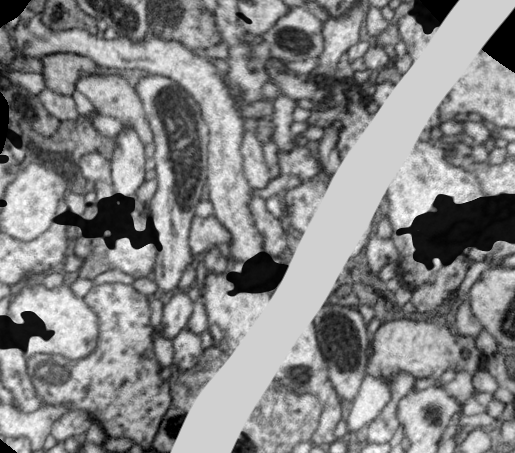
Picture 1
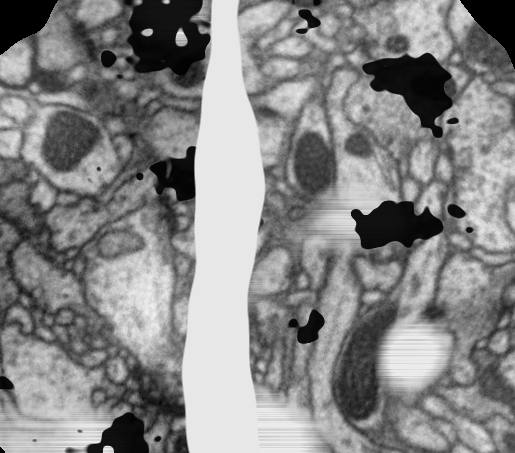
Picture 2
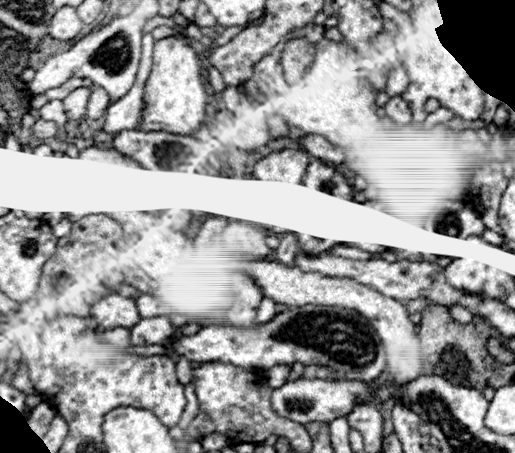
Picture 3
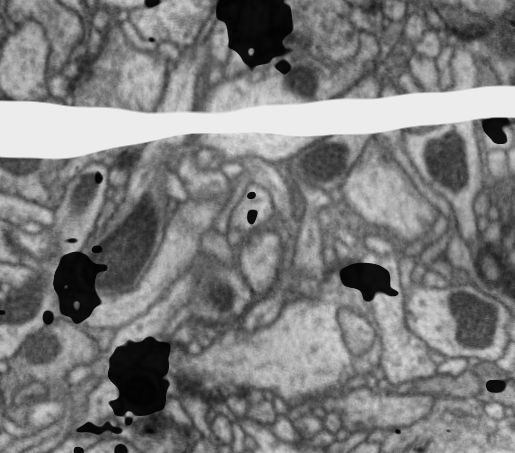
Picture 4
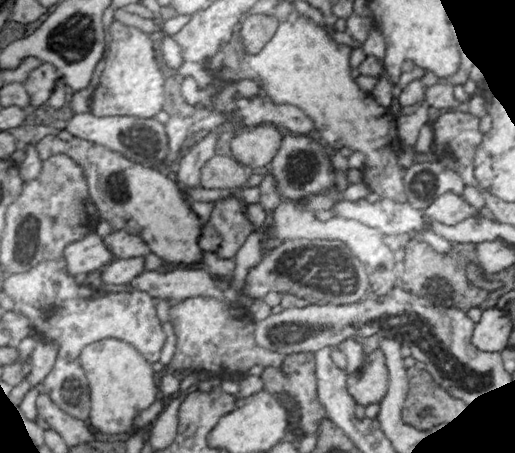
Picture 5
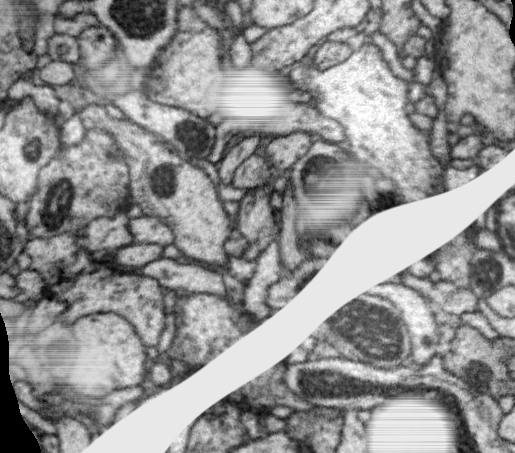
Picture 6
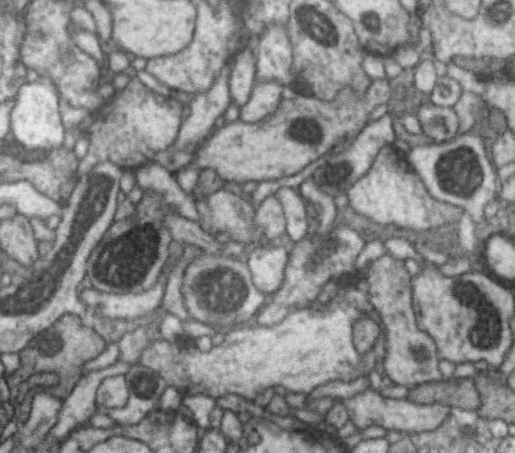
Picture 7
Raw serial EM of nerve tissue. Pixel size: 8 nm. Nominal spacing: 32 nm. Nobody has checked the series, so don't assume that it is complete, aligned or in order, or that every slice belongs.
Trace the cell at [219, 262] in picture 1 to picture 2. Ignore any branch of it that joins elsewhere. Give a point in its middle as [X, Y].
[382, 252]

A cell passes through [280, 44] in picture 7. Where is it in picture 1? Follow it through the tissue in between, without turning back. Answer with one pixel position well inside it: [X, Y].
[188, 351]

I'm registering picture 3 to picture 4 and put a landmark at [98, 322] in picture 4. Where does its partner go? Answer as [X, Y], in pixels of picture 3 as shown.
[405, 322]

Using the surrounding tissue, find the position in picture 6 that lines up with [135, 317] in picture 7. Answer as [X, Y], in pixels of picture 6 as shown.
[425, 305]

